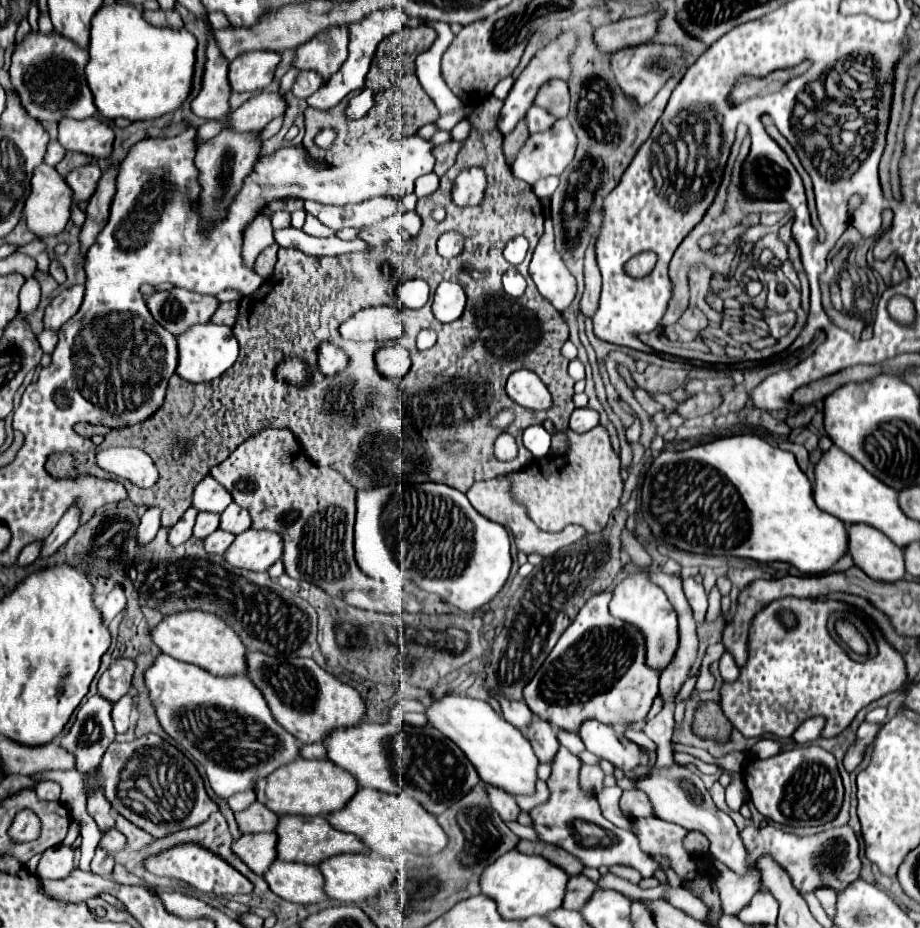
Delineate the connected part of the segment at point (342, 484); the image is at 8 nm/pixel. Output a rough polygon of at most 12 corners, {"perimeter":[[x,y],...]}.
{"perimeter":[[264,429],[210,471],[284,539],[290,577],[372,589],[356,489]]}

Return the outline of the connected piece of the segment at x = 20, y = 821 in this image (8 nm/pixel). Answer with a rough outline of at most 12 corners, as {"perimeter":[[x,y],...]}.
{"perimeter":[[20,811],[10,835],[32,841],[40,835],[40,821],[32,811]]}

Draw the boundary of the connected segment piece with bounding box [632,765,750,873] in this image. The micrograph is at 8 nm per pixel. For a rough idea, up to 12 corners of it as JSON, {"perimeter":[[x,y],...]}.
{"perimeter":[[648,767],[634,789],[658,819],[710,841],[710,853],[744,873],[734,821],[688,767]]}

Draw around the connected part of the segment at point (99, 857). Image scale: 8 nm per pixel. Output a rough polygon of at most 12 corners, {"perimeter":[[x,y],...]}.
{"perimeter":[[102,847],[90,869],[100,877],[110,877],[114,871],[114,859]]}

